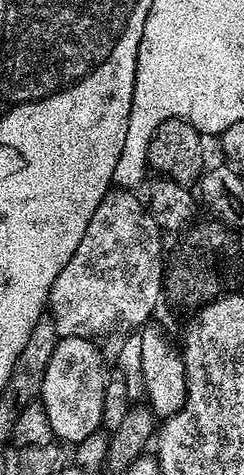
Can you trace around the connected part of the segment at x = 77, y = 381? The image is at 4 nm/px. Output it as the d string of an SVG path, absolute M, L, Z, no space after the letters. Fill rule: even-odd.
M84 336L60 337L43 378L41 405L47 410L54 437L69 446L76 446L87 434L101 428L103 372L101 376L101 352L93 342Z

